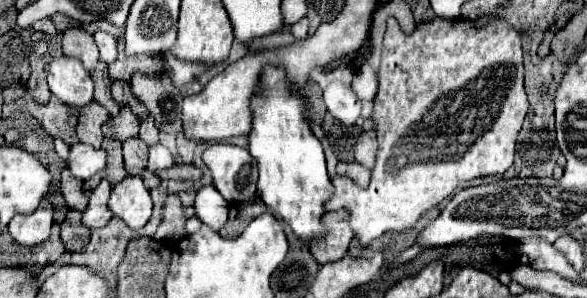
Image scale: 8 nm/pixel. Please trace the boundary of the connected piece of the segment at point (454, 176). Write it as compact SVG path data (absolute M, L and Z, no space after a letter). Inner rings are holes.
M389 19L379 67L379 93L373 109L379 151L371 183L364 191L347 176L333 177L333 197L325 201L325 209L345 209L349 213L351 229L361 247L367 247L385 231L411 229L425 211L451 197L461 183L487 175L503 175L513 165L515 141L527 109L521 37L503 19L483 23L431 19L417 25L411 35L399 33L397 21Z

